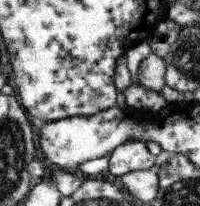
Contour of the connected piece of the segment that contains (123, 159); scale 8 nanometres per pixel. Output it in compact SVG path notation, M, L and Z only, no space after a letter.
M129 141L111 153L108 174L122 177L128 172L148 170L154 166L156 157L150 154L145 143Z

